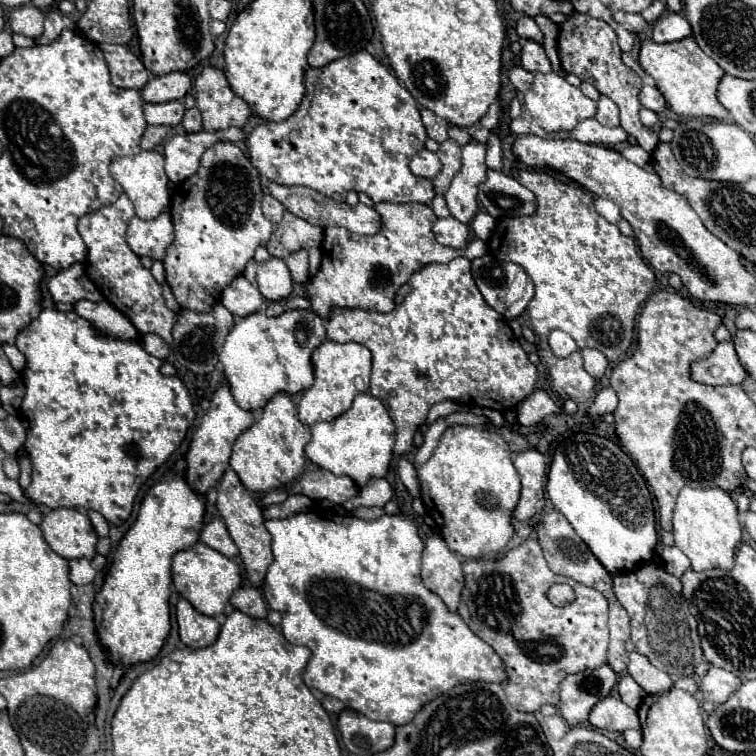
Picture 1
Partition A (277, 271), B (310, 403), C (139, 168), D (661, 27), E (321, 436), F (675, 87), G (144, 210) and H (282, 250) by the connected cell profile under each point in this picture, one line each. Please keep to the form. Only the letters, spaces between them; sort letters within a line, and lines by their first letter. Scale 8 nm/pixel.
A
B
C G
D
E
F
H

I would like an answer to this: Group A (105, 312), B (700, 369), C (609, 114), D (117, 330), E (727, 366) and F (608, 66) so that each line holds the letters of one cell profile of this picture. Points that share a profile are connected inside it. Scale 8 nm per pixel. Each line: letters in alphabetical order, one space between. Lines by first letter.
A D
B E
C
F

